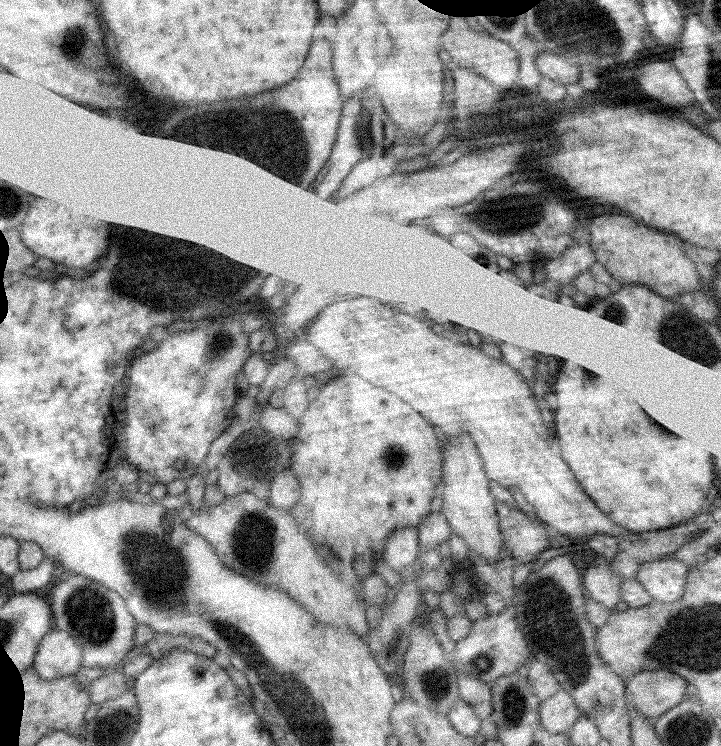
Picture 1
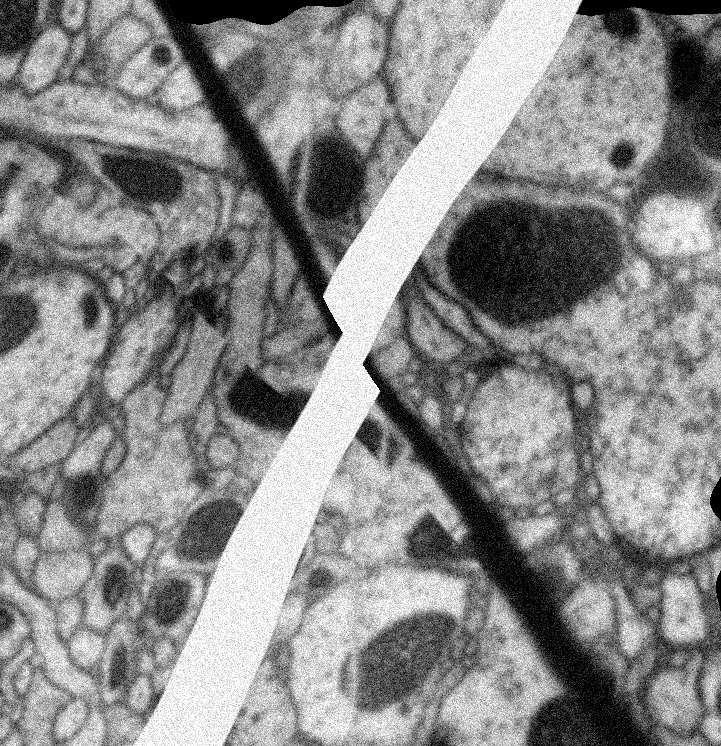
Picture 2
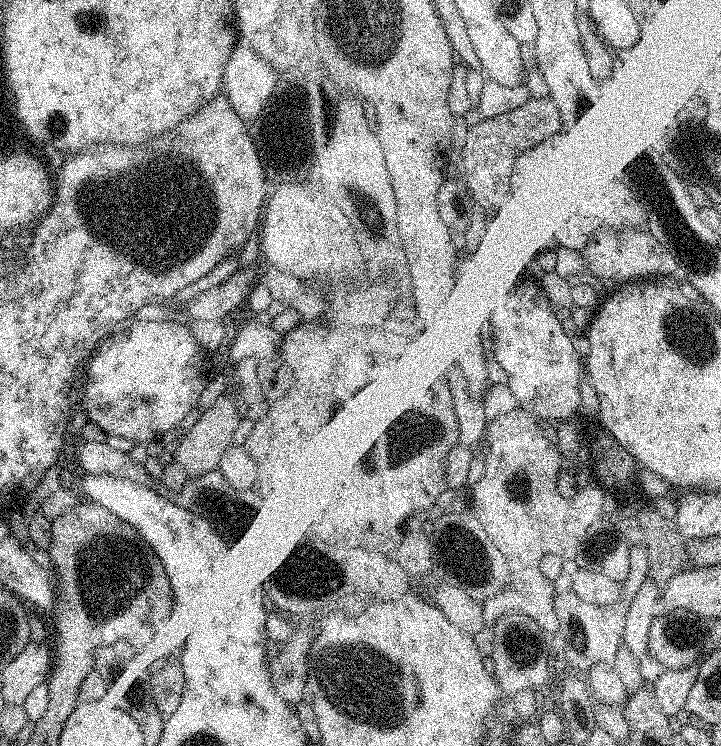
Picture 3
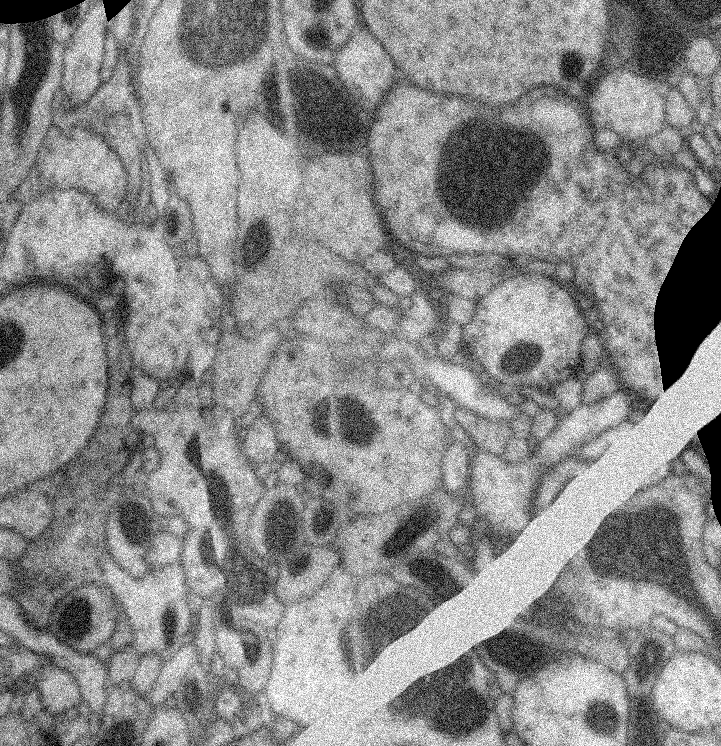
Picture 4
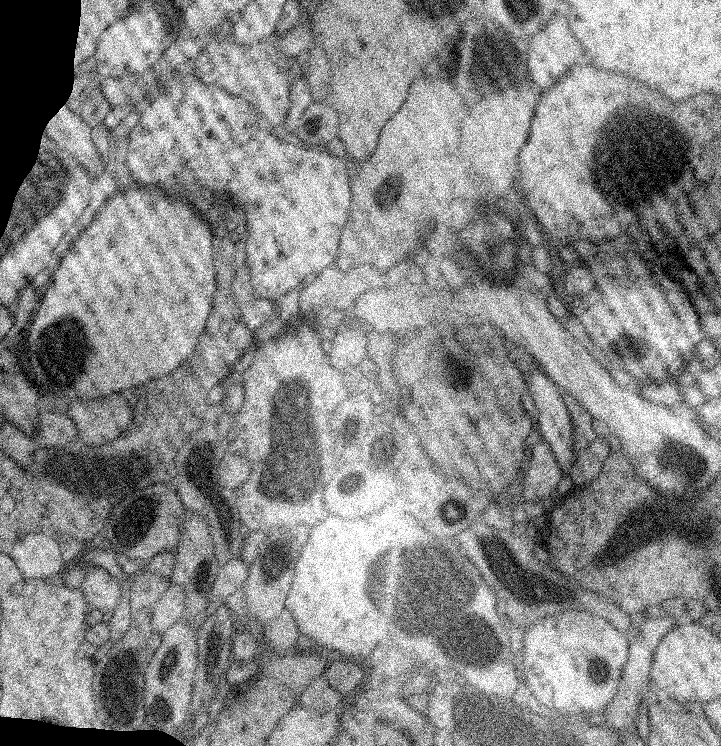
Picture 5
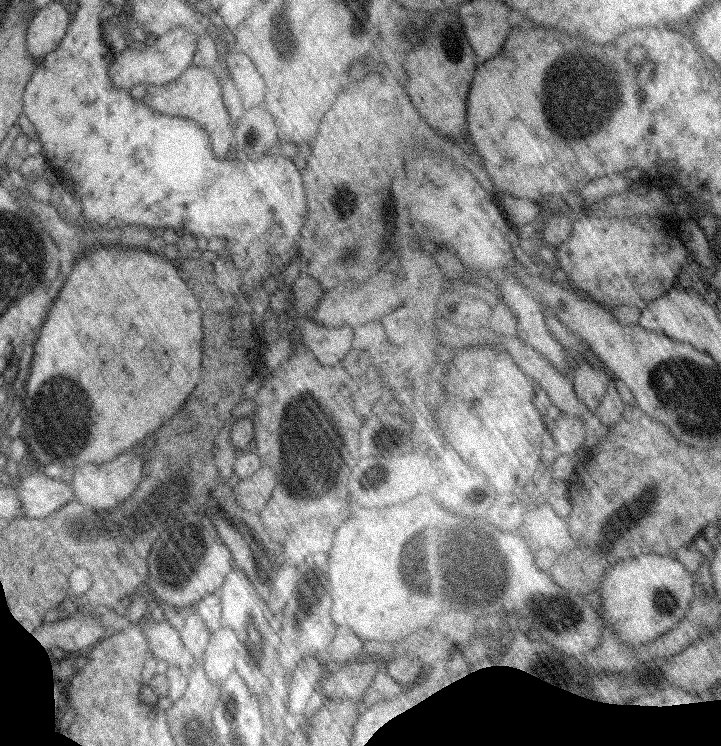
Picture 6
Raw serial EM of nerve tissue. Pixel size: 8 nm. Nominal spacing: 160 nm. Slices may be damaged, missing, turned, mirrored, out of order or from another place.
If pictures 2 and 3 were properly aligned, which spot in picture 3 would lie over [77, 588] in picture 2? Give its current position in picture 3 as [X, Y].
[605, 608]

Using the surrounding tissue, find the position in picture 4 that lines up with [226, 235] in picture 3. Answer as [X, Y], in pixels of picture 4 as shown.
[419, 210]

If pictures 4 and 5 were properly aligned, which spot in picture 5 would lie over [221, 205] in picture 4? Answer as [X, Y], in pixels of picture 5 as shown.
[372, 127]

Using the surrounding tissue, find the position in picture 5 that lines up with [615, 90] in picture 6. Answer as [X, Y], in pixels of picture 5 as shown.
[675, 161]

